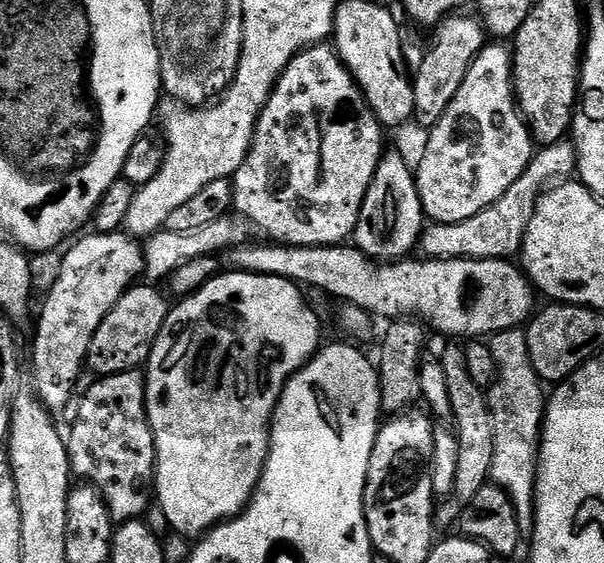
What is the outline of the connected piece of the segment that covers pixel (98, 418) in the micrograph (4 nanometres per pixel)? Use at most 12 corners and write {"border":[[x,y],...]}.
{"border":[[142,370],[96,378],[66,436],[76,476],[131,521],[153,503]]}

